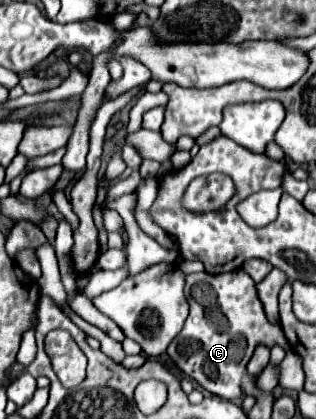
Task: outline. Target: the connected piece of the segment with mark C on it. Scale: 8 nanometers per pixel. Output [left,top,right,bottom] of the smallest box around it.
[168,270,290,400]

